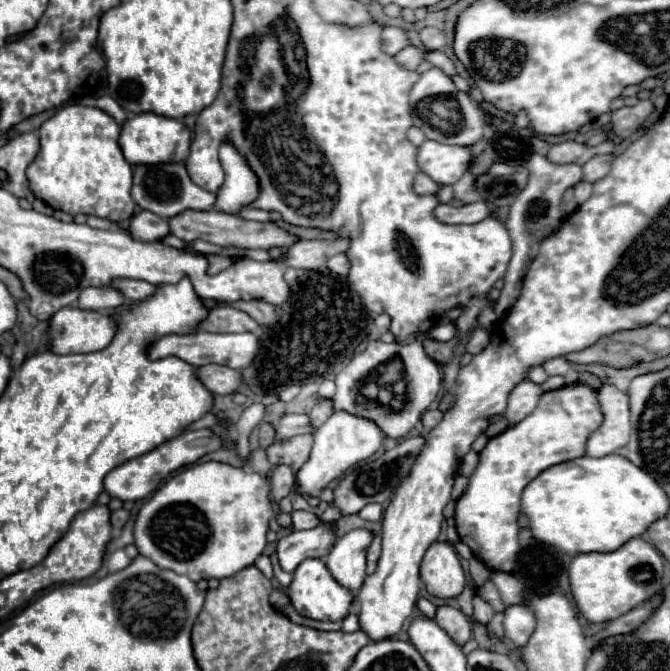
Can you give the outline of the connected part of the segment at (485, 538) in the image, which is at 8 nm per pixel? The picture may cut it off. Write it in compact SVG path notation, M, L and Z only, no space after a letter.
M564 385L540 397L538 407L520 425L490 439L464 495L456 501L456 529L460 539L492 571L512 571L518 555L518 513L524 487L544 469L582 457L586 439L604 421L598 391L588 385Z

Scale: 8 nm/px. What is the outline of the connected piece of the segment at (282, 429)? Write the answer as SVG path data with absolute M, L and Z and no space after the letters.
M292 413L292 415L286 415L282 421L278 421L278 425L276 425L276 441L288 441L288 439L292 439L296 435L310 433L310 431L312 431L310 417Z

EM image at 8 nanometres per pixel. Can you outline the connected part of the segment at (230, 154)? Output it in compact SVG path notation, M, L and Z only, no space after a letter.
M224 141L220 145L220 163L226 173L222 187L216 191L214 211L238 215L244 207L250 207L260 195L260 179L250 169L246 157L238 149Z

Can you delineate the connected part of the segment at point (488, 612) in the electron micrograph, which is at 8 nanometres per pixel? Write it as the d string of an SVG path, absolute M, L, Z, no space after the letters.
M474 595L474 619L480 623L488 623L494 615L494 609L488 609L488 605L484 601L478 599L478 595Z

